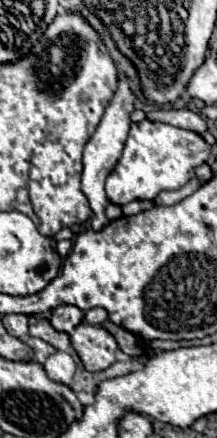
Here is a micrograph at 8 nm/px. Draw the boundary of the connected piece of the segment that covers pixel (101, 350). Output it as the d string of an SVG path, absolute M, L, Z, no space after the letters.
M82 322L70 334L70 342L88 372L106 370L108 366L112 366L116 362L118 344L116 344L114 336L102 326L90 326L90 324Z

